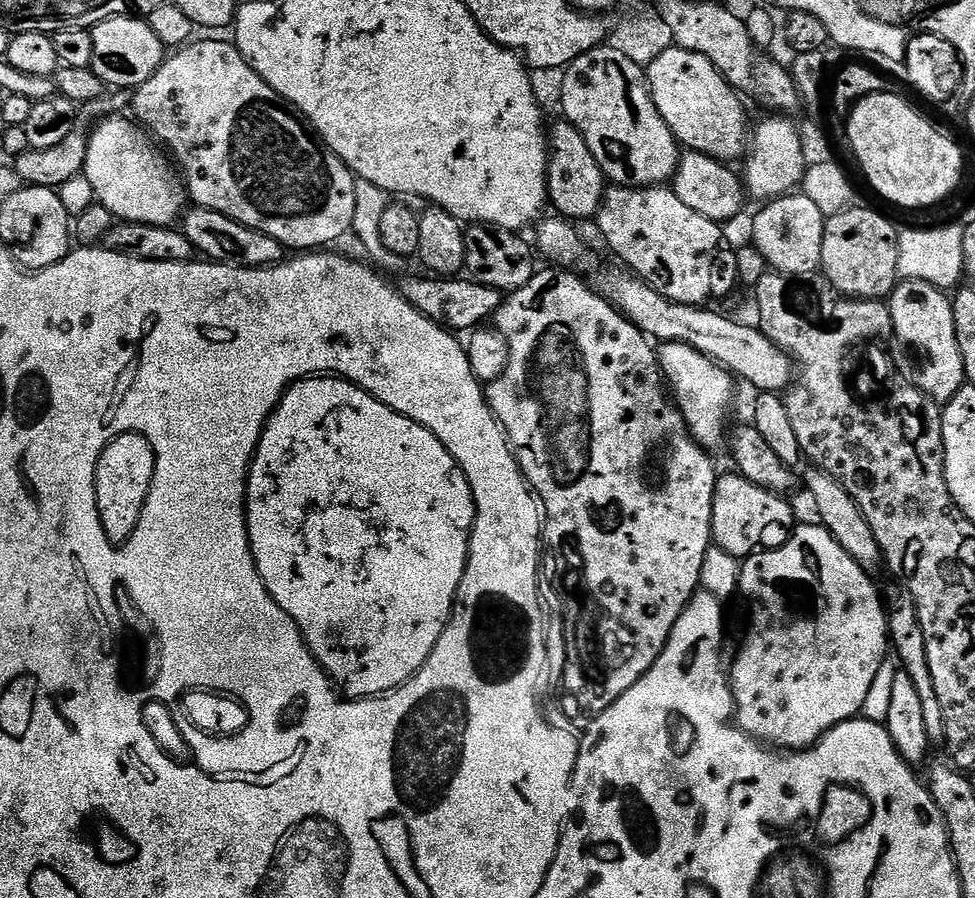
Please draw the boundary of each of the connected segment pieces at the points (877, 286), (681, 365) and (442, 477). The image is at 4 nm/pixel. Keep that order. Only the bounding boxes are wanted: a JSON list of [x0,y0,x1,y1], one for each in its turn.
[[822,206,901,301],[658,342,733,450],[244,374,476,700]]

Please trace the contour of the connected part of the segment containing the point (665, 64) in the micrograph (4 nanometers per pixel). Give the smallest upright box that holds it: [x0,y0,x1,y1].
[646,46,750,162]

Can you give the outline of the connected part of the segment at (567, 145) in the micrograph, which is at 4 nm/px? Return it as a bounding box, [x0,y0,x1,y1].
[548,122,606,221]

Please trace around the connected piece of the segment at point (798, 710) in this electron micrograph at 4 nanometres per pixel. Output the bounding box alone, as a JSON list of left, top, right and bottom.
[730,522,890,750]

